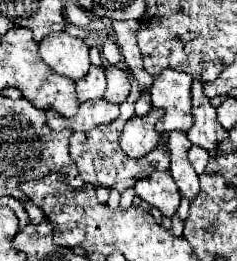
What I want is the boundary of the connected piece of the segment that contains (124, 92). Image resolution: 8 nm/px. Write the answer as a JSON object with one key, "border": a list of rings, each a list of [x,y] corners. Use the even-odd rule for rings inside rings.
{"border":[[[114,65],[114,67],[106,69],[106,79],[108,79],[108,89],[106,89],[104,99],[114,105],[124,103],[128,97],[128,91],[130,91],[130,83],[128,83],[126,73]]]}

